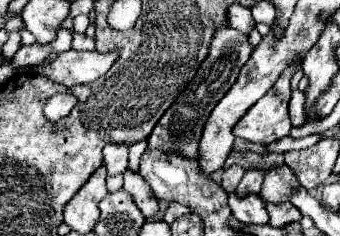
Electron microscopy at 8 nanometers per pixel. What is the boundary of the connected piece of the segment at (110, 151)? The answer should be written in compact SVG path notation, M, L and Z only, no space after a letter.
M108 144L104 148L104 164L108 168L108 174L122 174L128 164L128 148L130 144Z

